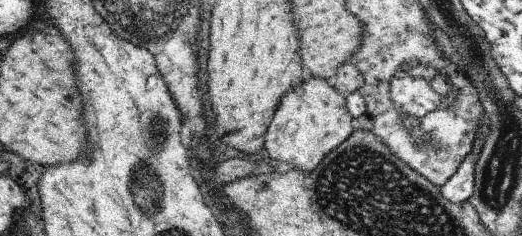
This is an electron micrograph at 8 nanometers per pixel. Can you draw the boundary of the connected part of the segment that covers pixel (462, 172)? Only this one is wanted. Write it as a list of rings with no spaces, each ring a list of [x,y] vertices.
[[[485,133],[475,136],[474,145],[461,163],[461,166],[458,166],[457,172],[440,187],[443,196],[452,203],[467,201],[473,194],[475,188],[475,165],[479,160],[480,152],[487,137],[488,135]]]

